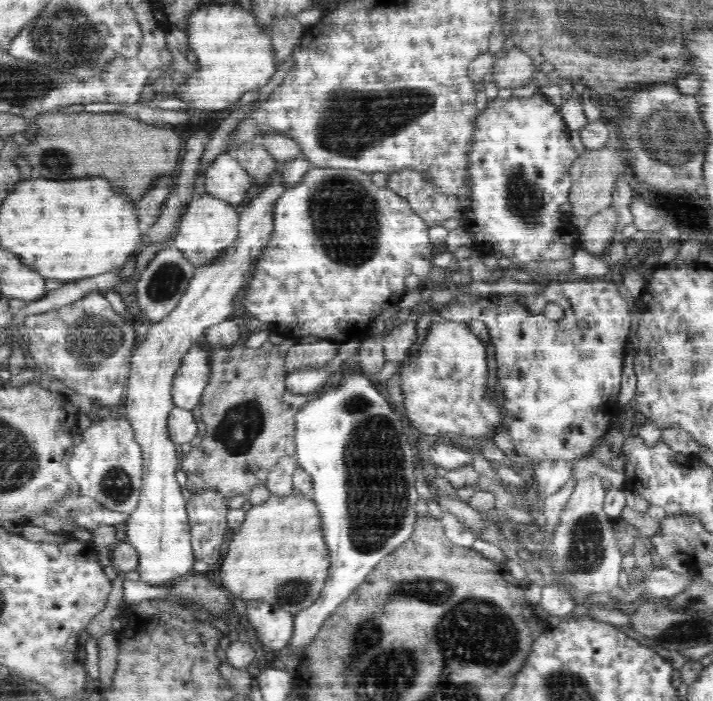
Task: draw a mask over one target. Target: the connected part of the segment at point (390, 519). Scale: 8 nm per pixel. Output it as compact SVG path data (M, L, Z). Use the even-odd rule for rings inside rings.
M356 372L340 378L338 383L334 382L335 386L331 387L330 391L308 402L295 419L297 464L311 476L311 497L318 507L324 542L330 550L330 574L320 598L310 608L294 614L292 638L288 640L286 648L276 652L275 659L280 668L284 665L280 657L296 651L303 654L303 650L318 634L323 622L366 580L368 573L372 572L385 556L400 548L400 545L412 536L417 522L418 513L415 510L420 496L414 485L416 456L406 440L400 420L394 410L391 410L387 396L373 376Z

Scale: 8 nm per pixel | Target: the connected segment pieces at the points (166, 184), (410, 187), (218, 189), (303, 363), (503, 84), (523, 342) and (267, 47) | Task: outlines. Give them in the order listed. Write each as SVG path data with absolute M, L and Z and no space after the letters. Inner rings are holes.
M173 177L156 178L157 182L152 191L146 192L144 198L136 204L136 212L140 218L139 224L145 230L154 224L155 220L160 216L160 210L164 206L165 200L168 200Z
M414 168L388 173L386 188L408 200L410 208L426 222L428 228L438 226L449 218L462 218L466 208L456 195L436 193L430 180Z
M223 152L218 155L203 177L206 194L242 209L240 203L252 186L252 177L230 153Z
M326 340L316 342L316 344L296 344L292 346L290 352L286 354L286 370L296 372L302 369L322 368L326 362L336 358L338 346L330 344Z
M513 47L496 56L491 79L498 89L524 86L530 83L532 76L536 74L534 66L530 55Z
M536 275L534 282L538 284L546 284L545 291L539 293L527 294L493 294L488 297L480 297L479 299L468 303L467 305L458 305L454 303L440 312L440 316L444 320L451 320L452 322L461 322L462 324L469 324L470 320L481 320L487 326L491 342L495 348L495 356L497 360L497 389L501 397L501 403L504 404L506 409L506 416L504 416L504 424L507 433L511 436L511 441L514 444L515 453L518 455L526 456L532 460L534 464L548 461L574 461L582 459L583 457L591 455L591 452L602 440L608 435L611 430L614 418L621 413L622 409L617 402L621 390L622 372L626 346L628 344L628 334L630 334L630 318L632 315L628 311L628 302L618 292L618 287L614 282L605 278L593 278L591 280L567 280L556 279L549 275ZM548 302L554 302L562 309L564 309L564 318L560 320L551 321L546 318L542 311Z
M239 4L204 5L183 21L182 28L189 36L188 54L197 68L194 72L185 75L183 84L180 84L180 88L176 87L172 96L188 102L186 110L192 108L192 110L221 111L232 108L245 92L258 91L268 83L278 68L278 59L276 59L269 29L258 25L256 17Z

